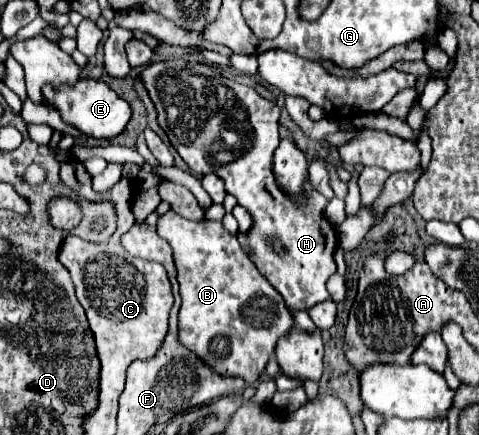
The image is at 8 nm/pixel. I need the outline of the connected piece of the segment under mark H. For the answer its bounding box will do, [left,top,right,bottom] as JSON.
[140,60,338,310]

